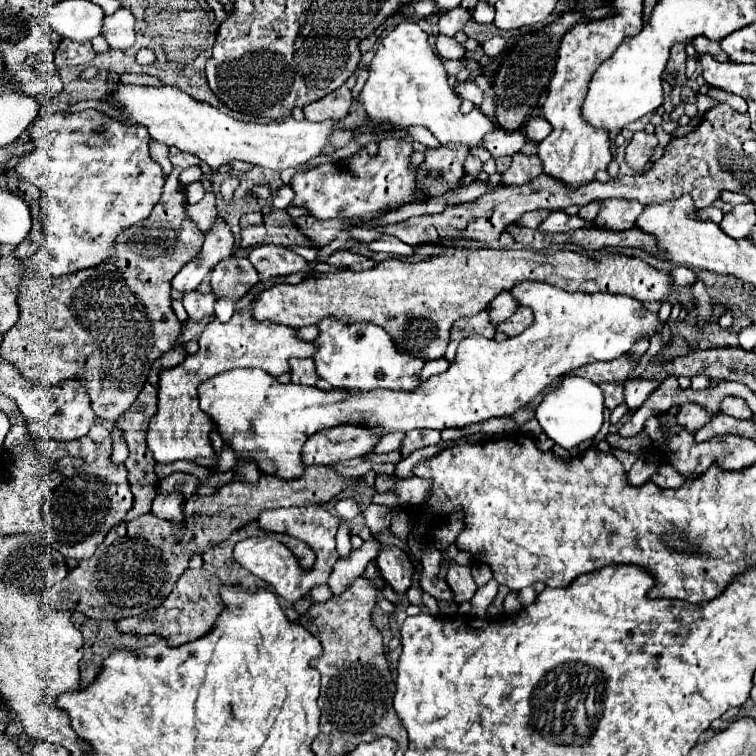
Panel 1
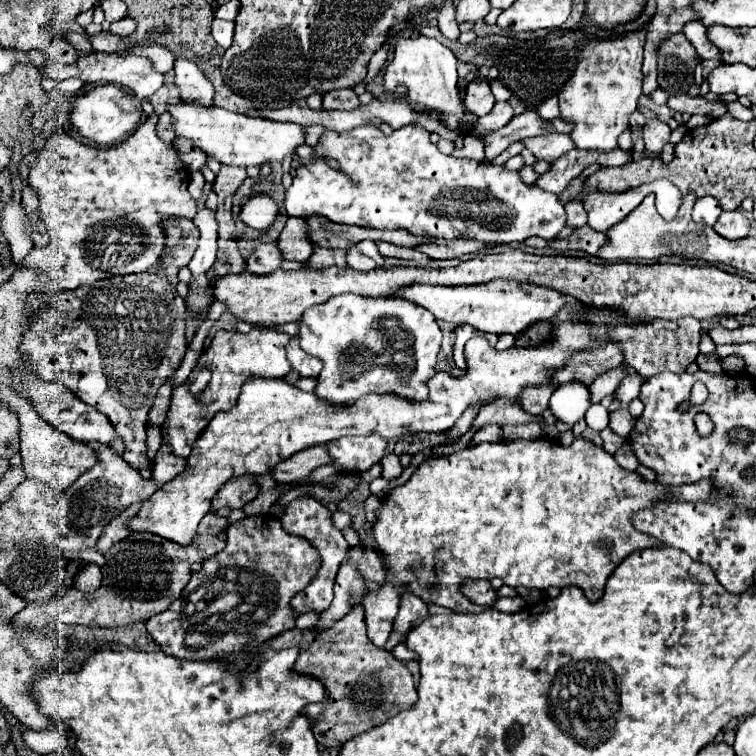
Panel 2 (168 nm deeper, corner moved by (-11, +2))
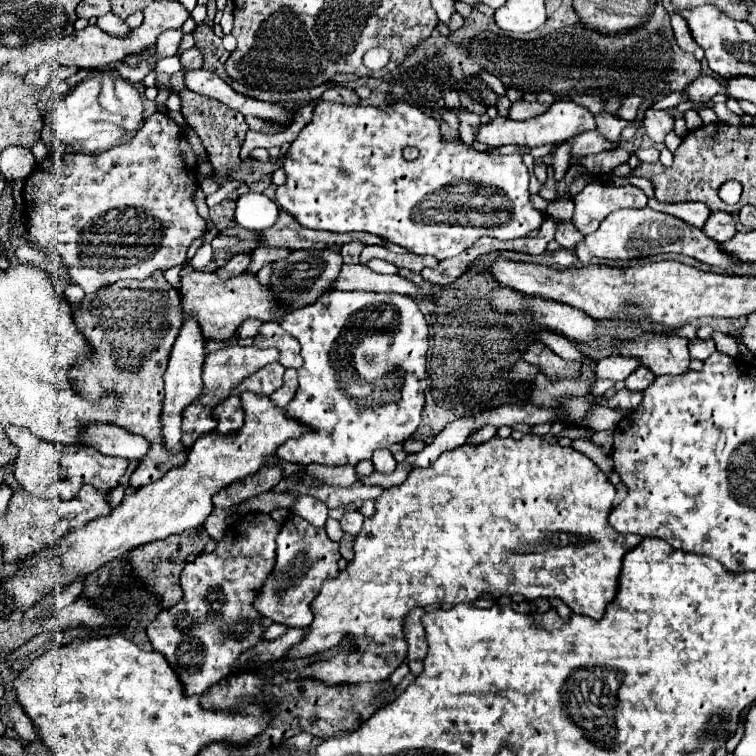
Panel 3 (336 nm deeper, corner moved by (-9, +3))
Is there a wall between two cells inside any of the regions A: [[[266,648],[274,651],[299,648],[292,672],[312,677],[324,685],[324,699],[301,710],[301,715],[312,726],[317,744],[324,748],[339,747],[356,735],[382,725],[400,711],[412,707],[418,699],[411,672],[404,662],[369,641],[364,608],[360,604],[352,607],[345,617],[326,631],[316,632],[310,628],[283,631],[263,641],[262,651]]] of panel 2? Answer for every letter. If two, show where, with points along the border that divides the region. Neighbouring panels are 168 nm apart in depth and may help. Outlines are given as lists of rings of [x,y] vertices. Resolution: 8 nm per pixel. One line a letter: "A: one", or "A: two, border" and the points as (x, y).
A: one

